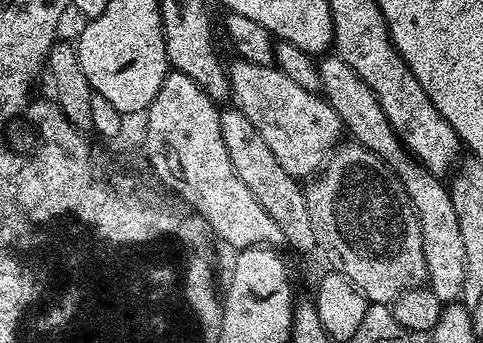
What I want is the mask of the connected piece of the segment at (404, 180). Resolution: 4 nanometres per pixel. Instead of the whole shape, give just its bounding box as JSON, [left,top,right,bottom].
[318,55,466,303]

